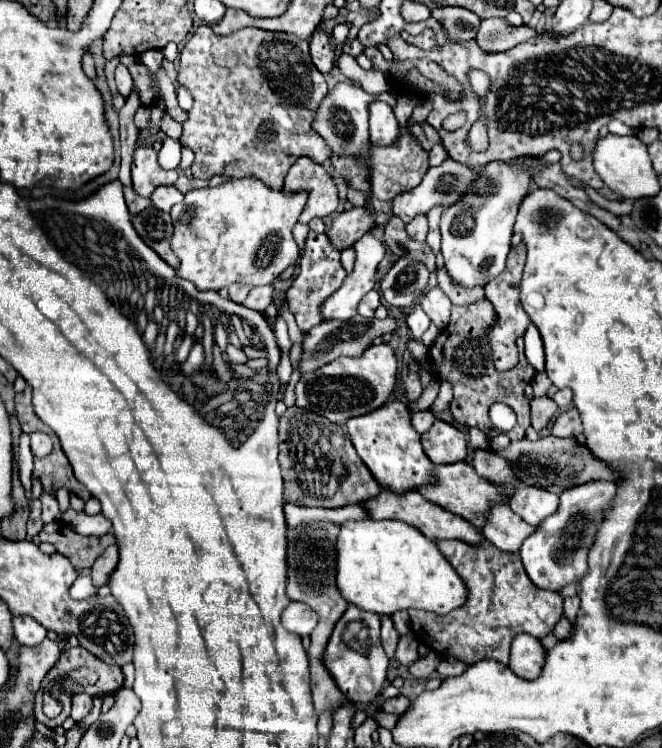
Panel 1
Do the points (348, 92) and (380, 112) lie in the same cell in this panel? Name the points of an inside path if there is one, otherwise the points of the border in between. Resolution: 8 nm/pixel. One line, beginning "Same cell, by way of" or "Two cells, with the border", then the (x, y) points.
Two cells, with the border (370, 144), (368, 124), (368, 108), (370, 108), (370, 104), (373, 101), (381, 100), (385, 103), (388, 103), (390, 107), (392, 107), (393, 109)

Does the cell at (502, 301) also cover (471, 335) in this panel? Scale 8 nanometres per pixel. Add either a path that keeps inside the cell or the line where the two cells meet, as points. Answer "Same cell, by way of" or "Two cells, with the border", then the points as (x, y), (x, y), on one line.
Two cells, with the border (486, 298), (493, 304), (496, 316), (498, 317), (497, 324), (490, 328), (490, 333), (488, 334), (492, 351), (492, 362), (496, 367)

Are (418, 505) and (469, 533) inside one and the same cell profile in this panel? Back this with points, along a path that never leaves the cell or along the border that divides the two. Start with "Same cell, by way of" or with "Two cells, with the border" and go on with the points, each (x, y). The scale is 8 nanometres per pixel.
Same cell, by way of (442, 522)

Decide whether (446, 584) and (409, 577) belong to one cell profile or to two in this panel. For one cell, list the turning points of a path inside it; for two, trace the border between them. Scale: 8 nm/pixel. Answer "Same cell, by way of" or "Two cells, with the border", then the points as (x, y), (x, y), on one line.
Same cell, by way of (428, 582)

